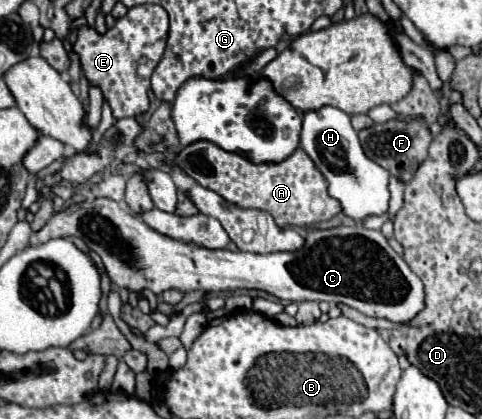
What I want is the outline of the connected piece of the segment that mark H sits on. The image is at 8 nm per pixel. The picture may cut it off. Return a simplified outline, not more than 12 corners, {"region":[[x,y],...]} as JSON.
{"region":[[345,112],[303,116],[301,148],[341,212],[389,210],[389,170],[369,160]]}

